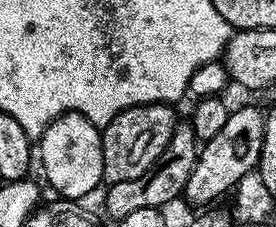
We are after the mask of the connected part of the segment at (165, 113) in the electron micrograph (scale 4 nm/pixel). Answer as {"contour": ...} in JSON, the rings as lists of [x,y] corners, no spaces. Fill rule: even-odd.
{"contour":[[[146,103],[120,111],[102,129],[103,179],[106,185],[132,181],[146,173],[170,143],[178,126],[171,104]]]}

